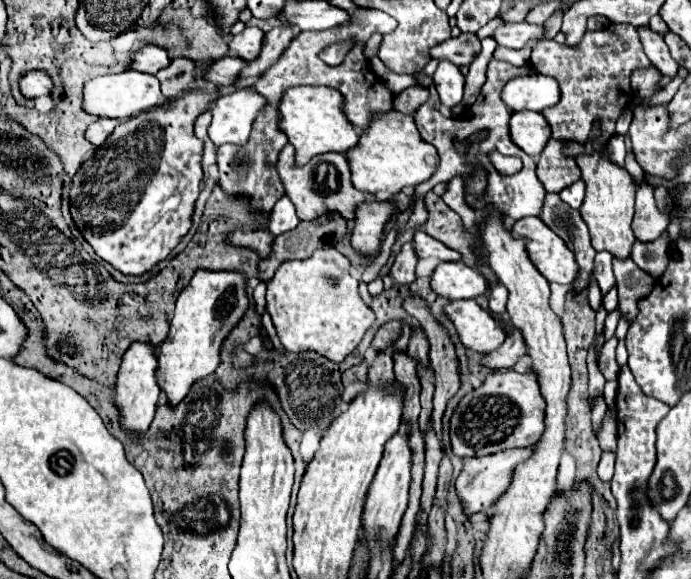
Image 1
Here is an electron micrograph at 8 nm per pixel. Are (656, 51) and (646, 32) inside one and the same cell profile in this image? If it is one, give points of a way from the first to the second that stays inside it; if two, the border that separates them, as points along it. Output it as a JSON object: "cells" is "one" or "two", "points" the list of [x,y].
{"cells":"one","points":[[651,46]]}

